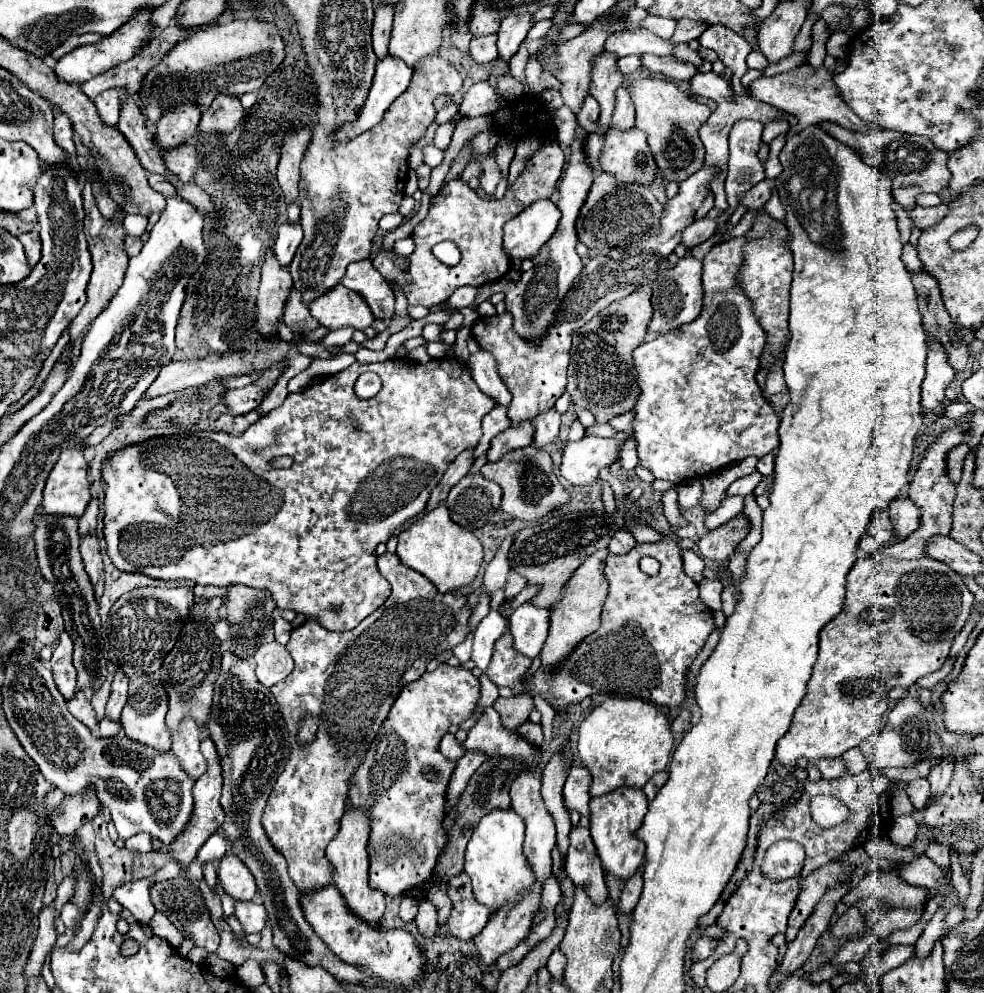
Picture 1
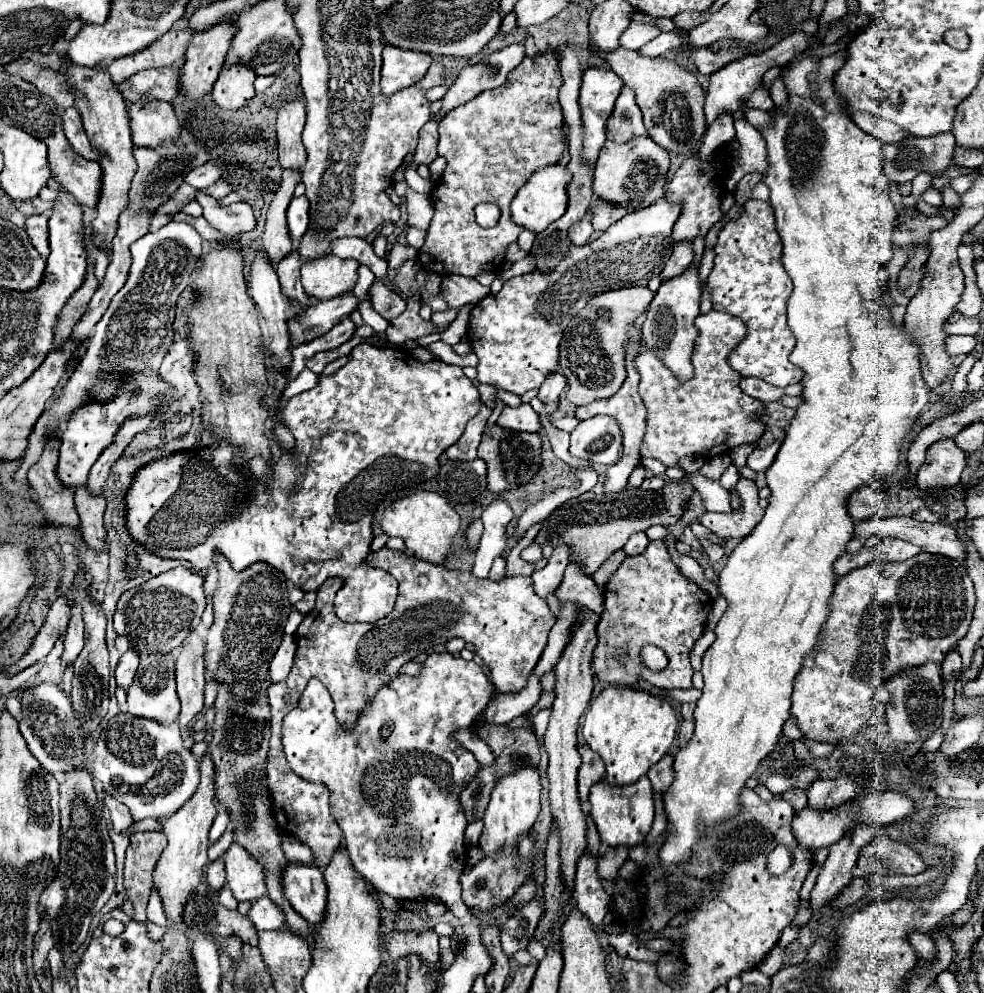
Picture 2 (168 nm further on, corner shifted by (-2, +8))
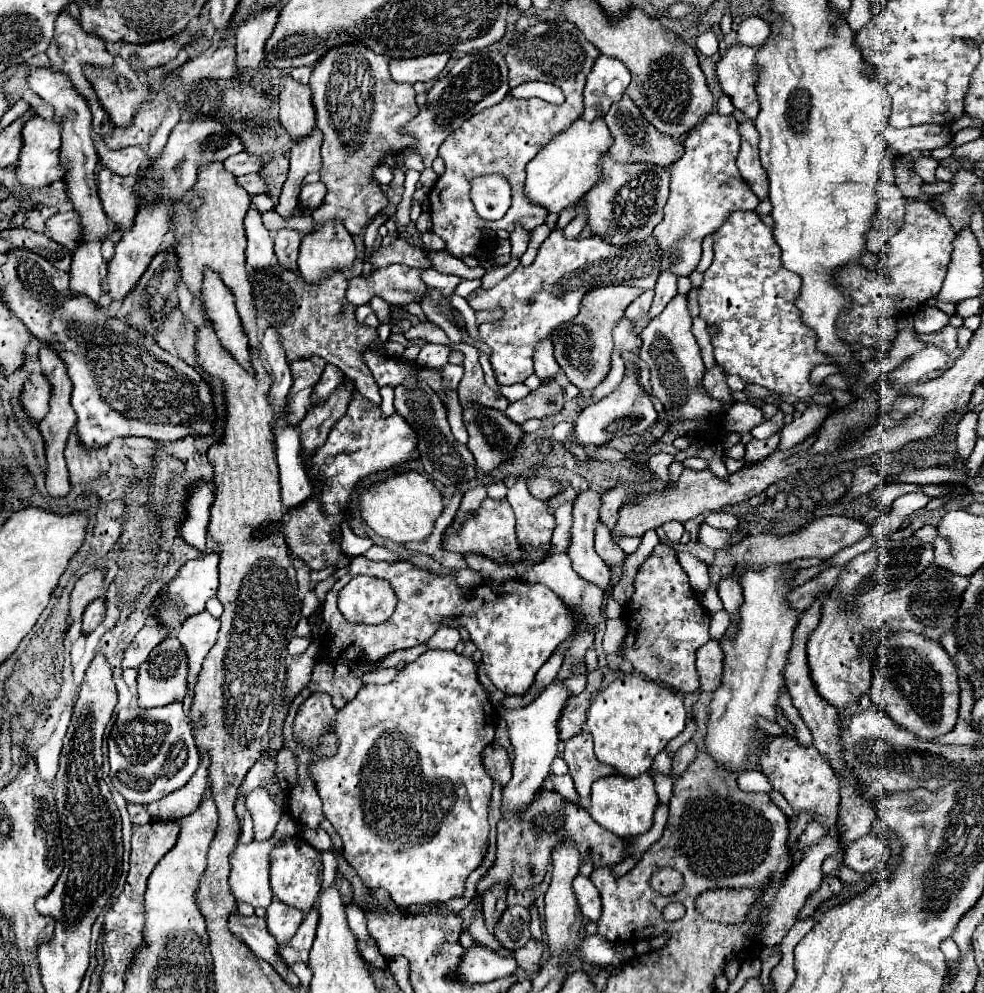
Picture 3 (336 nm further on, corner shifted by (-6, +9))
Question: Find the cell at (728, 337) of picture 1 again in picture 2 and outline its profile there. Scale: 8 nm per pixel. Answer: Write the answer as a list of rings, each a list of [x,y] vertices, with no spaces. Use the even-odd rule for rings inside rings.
[[[710,310],[706,314],[700,314],[696,318],[696,328],[698,328],[698,338],[694,344],[692,352],[692,366],[694,366],[694,376],[690,380],[678,380],[666,364],[662,364],[662,358],[658,356],[656,350],[652,348],[640,348],[638,356],[634,358],[634,366],[640,374],[640,396],[648,408],[648,428],[644,434],[644,442],[640,448],[640,454],[646,458],[656,458],[664,466],[680,466],[678,462],[682,458],[696,458],[696,456],[706,456],[706,460],[726,454],[736,446],[742,444],[756,444],[764,430],[766,424],[762,420],[764,412],[764,402],[750,398],[748,394],[742,392],[740,380],[744,378],[742,374],[734,372],[728,364],[730,352],[744,340],[746,336],[746,324],[726,312]]]

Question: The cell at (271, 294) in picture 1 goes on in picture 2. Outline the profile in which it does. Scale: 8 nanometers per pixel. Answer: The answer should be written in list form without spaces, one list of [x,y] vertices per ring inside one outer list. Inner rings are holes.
[[[284,170],[282,184],[266,216],[262,244],[264,244],[266,256],[270,256],[270,262],[274,266],[278,266],[278,260],[282,260],[282,256],[288,256],[294,250],[294,242],[290,240],[288,226],[286,226],[286,208],[294,196],[294,188],[298,182],[300,182],[300,172]]]

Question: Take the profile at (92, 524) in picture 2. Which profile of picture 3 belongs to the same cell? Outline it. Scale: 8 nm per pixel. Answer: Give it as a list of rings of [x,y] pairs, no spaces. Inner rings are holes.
[[[74,429],[66,445],[66,463],[70,471],[70,483],[96,479],[110,467],[110,461],[106,457],[106,447],[100,447],[98,451],[86,451],[86,447],[78,443],[78,433]]]

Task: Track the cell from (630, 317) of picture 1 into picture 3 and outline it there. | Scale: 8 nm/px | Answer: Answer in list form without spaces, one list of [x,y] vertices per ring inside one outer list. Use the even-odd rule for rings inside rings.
[[[608,285],[590,289],[582,297],[580,313],[574,319],[570,319],[570,323],[562,323],[562,327],[558,327],[558,331],[552,335],[554,359],[566,373],[568,381],[574,383],[580,391],[594,389],[608,375],[612,355],[612,329],[622,319],[626,307],[640,293],[642,289],[626,285]]]

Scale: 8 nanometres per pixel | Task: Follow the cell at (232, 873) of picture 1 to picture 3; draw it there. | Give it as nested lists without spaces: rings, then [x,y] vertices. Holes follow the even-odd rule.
[[[284,813],[276,833],[268,841],[252,841],[252,843],[242,843],[236,847],[232,855],[232,869],[230,869],[230,889],[238,901],[244,901],[252,907],[268,907],[272,903],[272,889],[270,889],[270,851],[274,845],[278,845],[280,839],[286,839],[290,835],[298,833],[296,819],[290,813]]]

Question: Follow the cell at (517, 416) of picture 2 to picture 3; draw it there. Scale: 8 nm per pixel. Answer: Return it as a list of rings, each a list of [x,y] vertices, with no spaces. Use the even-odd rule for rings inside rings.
[[[546,381],[536,391],[530,391],[524,399],[518,399],[508,405],[504,411],[514,423],[524,423],[528,419],[542,419],[558,413],[564,407],[564,389],[558,381]],[[550,399],[556,399],[550,401]]]

